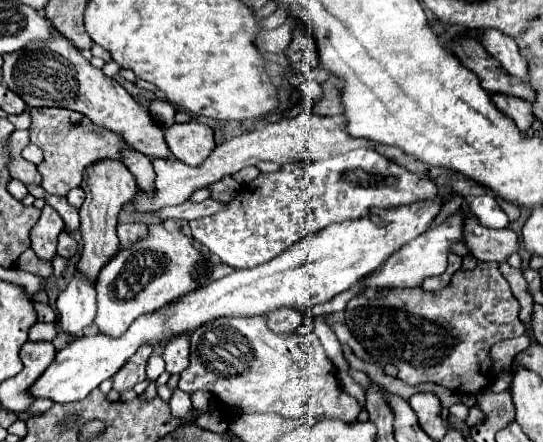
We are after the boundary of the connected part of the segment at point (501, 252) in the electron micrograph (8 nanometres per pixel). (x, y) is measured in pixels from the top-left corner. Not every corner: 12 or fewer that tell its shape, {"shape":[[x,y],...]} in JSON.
{"shape":[[472,214],[464,242],[484,262],[506,262],[520,248],[514,230],[490,230]]}

